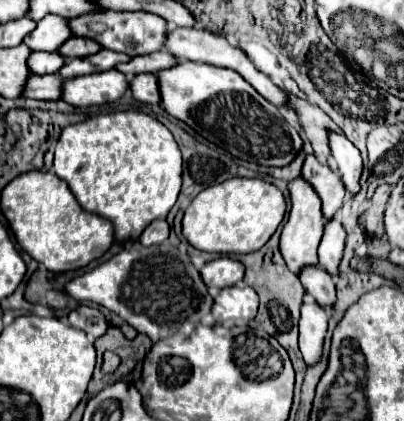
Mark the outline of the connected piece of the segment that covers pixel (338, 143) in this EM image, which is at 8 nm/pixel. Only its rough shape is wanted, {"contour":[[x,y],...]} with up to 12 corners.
{"contour":[[344,135],[330,149],[348,193],[360,191],[360,151]]}

